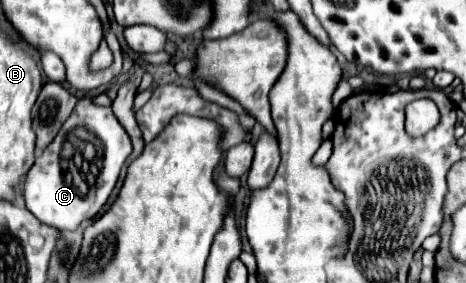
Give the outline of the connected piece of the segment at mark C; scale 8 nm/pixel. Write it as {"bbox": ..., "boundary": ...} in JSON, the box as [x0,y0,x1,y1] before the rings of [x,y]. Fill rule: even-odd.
{"bbox":[24,98,132,230],"boundary":[[[80,98],[76,108],[72,110],[72,116],[66,120],[58,136],[42,152],[42,156],[36,158],[32,170],[26,176],[24,182],[26,208],[40,222],[52,228],[76,230],[82,220],[94,218],[102,210],[102,206],[112,194],[112,188],[116,186],[120,168],[130,152],[132,152],[132,144],[128,140],[128,134],[124,132],[124,128],[120,126],[112,110],[94,104],[92,98]],[[78,126],[84,126],[86,130],[94,132],[96,140],[90,142],[90,138],[82,138],[84,142],[78,140],[74,144],[74,128]],[[64,144],[72,144],[72,158],[62,152]],[[74,154],[78,156],[76,162],[74,162]]]}

